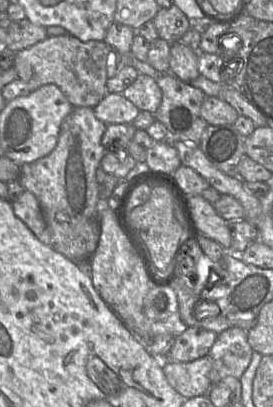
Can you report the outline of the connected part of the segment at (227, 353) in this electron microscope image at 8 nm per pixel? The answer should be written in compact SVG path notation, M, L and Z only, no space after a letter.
M231 327L217 334L208 353L212 359L211 384L229 376L239 379L248 367L252 353L244 329Z

